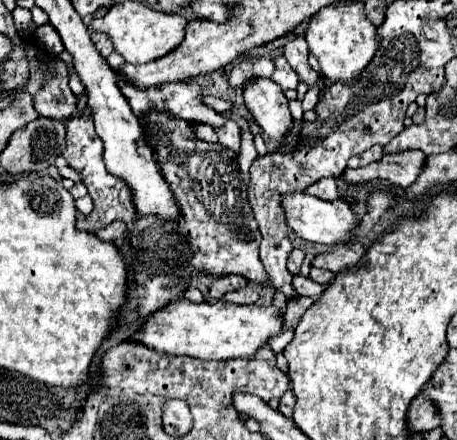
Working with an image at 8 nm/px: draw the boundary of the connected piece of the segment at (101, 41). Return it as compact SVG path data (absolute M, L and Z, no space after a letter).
M94 31L90 37L92 37L92 43L96 45L96 49L100 51L102 57L108 57L108 55L114 51L112 41L108 39L108 35L104 35L104 33L100 33L100 31Z

